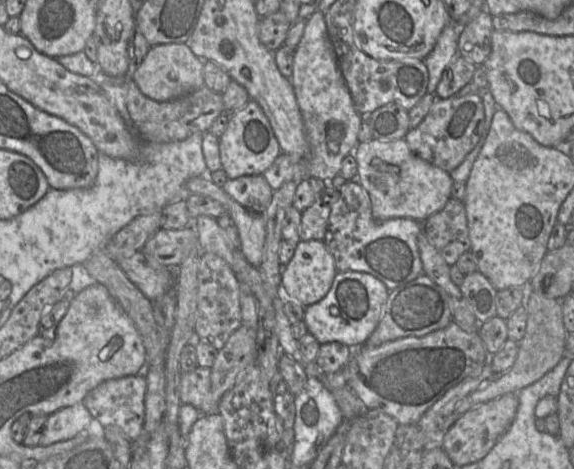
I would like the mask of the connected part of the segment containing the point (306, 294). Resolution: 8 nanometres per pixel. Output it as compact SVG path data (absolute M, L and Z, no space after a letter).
M300 240L295 246L292 259L283 266L281 271L282 292L286 297L307 307L325 297L337 272L333 256L329 253L323 240Z

